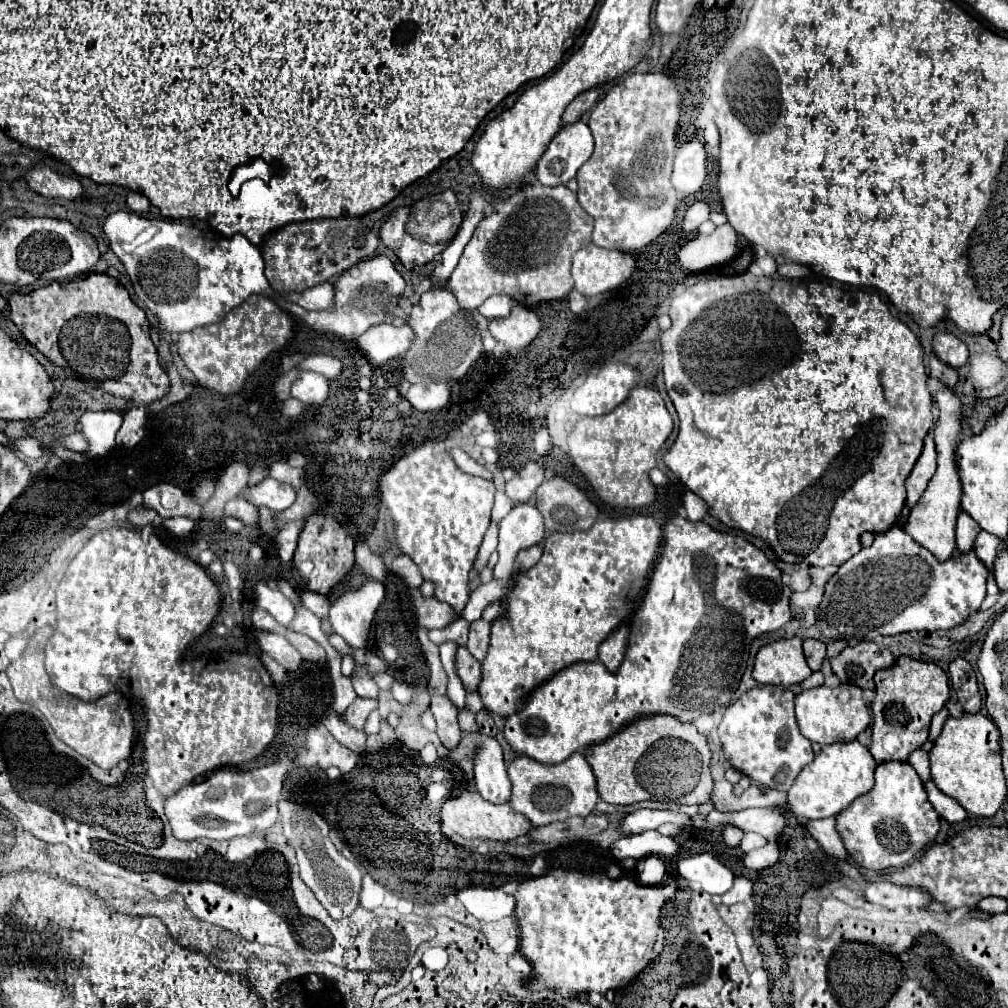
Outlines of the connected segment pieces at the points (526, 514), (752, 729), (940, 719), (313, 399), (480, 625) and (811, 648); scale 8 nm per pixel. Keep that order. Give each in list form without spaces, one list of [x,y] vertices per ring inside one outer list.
[[[515,504],[511,512],[501,520],[499,528],[499,562],[495,566],[495,578],[512,576],[513,560],[519,550],[539,544],[543,540],[543,516],[533,504]]]
[[[755,686],[727,706],[719,724],[719,740],[727,762],[751,780],[781,792],[787,792],[801,768],[815,756],[811,742],[797,728],[793,700],[795,694],[783,686]]]
[[[945,708],[933,716],[933,720],[931,720],[931,732],[929,732],[929,740],[931,742],[941,734],[941,728],[943,728],[945,720],[947,720],[947,710]]]
[[[299,372],[299,376],[291,384],[291,396],[305,404],[321,404],[327,394],[327,378],[317,372]]]
[[[483,618],[471,624],[471,632],[469,632],[469,640],[467,640],[467,650],[469,650],[477,660],[483,660],[485,654],[487,654],[489,630],[491,630],[491,624],[485,622]]]
[[[803,640],[803,652],[809,668],[821,670],[821,664],[825,660],[825,644],[819,640]]]

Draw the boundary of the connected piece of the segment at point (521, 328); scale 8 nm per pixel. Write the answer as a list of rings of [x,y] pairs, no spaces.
[[[515,306],[509,316],[489,322],[489,332],[493,334],[493,338],[503,342],[507,348],[517,350],[527,348],[537,338],[539,330],[539,316],[525,306]]]

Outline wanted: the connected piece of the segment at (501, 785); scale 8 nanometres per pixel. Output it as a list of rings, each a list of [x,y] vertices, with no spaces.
[[[465,732],[461,744],[451,752],[455,760],[473,756],[475,760],[475,786],[477,792],[493,802],[509,802],[511,798],[511,780],[503,764],[503,752],[495,738],[481,732]]]

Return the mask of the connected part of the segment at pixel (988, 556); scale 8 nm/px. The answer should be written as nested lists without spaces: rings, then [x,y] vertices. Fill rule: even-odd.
[[[979,532],[973,542],[973,552],[979,560],[983,560],[993,570],[993,554],[997,554],[997,548],[1005,548],[1005,544],[1007,540],[997,540],[987,532]]]

